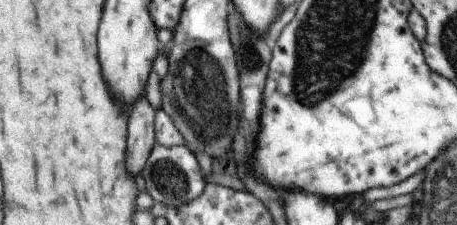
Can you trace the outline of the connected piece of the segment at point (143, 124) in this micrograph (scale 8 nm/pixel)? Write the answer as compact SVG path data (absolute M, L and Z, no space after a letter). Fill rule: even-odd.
M146 95L136 101L133 115L129 117L129 173L139 175L148 163L152 147L157 143L154 136L156 111Z

